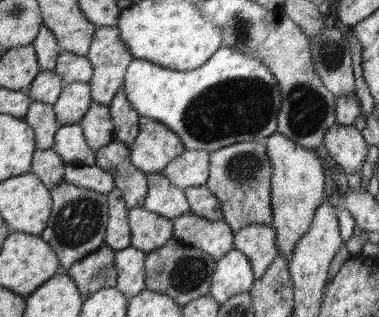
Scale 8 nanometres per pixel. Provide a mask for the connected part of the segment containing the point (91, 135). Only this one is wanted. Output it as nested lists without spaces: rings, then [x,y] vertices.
[[[92,102],[79,122],[87,144],[98,149],[116,140],[116,131],[110,117],[110,108]]]

